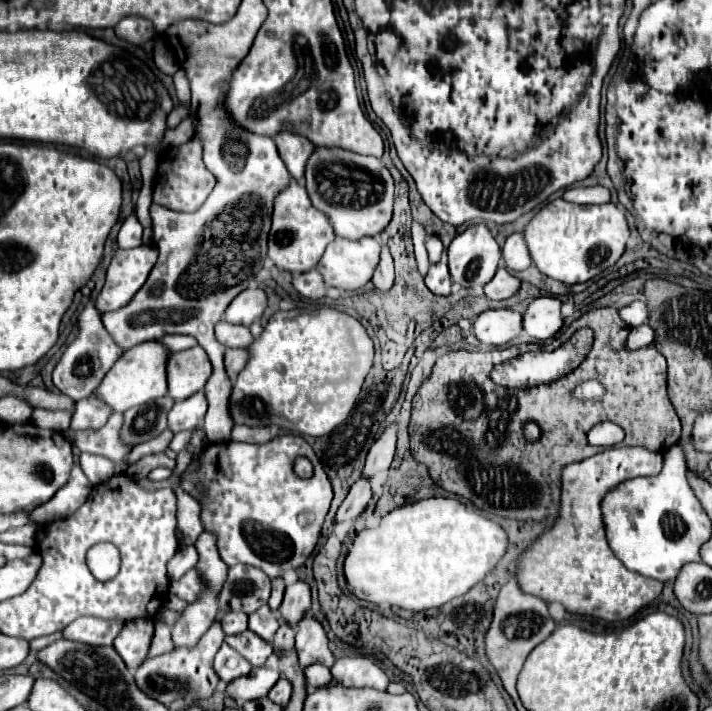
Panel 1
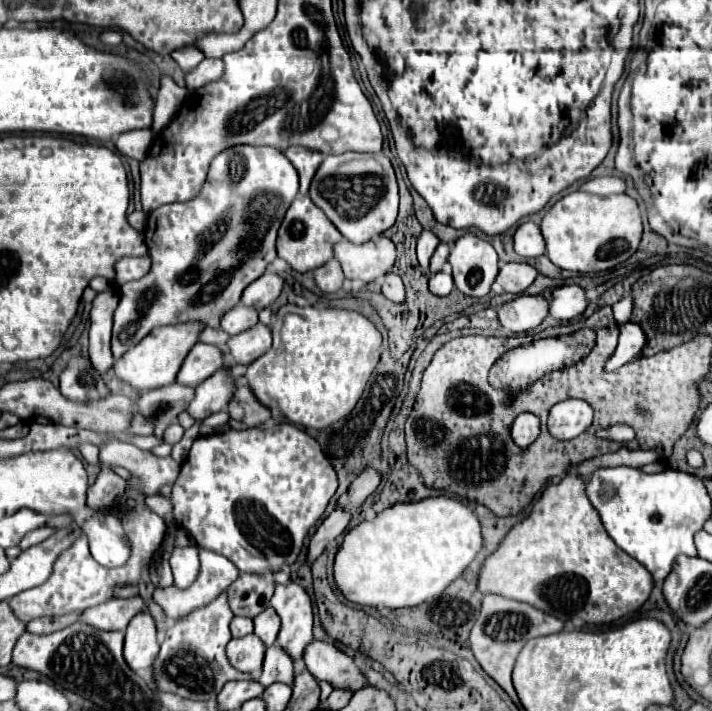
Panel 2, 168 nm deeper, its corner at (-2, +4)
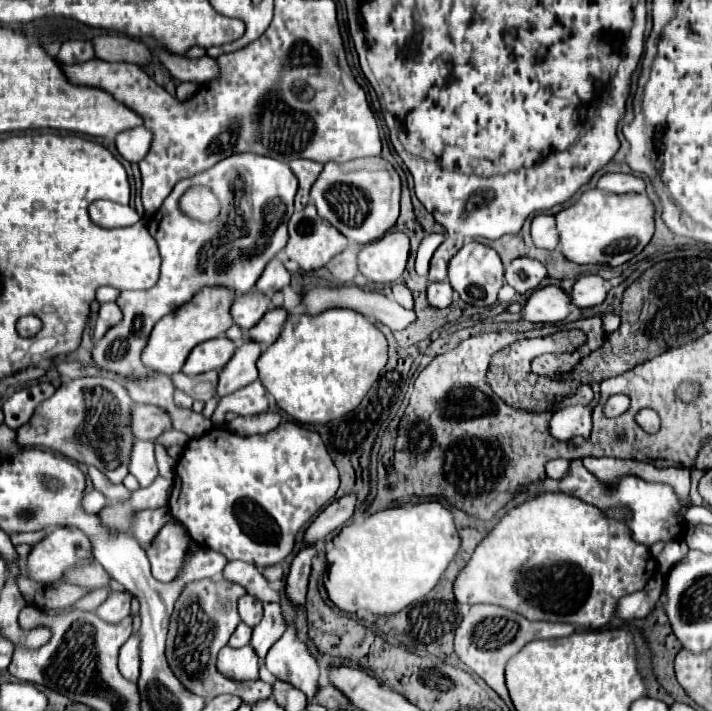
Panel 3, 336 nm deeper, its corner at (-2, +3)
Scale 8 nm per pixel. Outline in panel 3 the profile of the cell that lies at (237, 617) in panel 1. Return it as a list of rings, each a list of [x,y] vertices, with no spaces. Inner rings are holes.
[[[239,623],[237,629],[235,629],[235,633],[231,635],[229,645],[231,647],[243,647],[243,645],[249,643],[249,639],[251,639],[251,627],[247,627],[245,623]]]

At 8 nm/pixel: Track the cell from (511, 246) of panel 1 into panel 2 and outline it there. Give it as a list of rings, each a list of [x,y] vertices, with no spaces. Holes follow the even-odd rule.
[[[525,222],[515,232],[515,252],[521,256],[541,256],[545,254],[545,242],[539,226],[535,222]]]

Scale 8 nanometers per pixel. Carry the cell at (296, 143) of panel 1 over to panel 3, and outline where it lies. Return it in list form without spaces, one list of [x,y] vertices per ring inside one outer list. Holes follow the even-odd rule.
[[[293,159],[289,163],[289,167],[293,169],[295,177],[299,179],[299,191],[297,191],[297,197],[295,197],[295,209],[301,211],[309,203],[309,189],[315,183],[315,179],[319,177],[323,165],[317,163],[317,161],[311,161],[311,159]]]

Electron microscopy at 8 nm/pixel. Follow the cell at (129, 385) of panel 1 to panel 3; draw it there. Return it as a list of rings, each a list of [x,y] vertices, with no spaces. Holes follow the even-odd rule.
[[[223,287],[203,289],[191,303],[187,303],[187,305],[179,307],[177,311],[173,311],[171,315],[163,317],[153,327],[151,337],[141,353],[141,363],[153,373],[163,373],[163,375],[179,373],[187,355],[191,353],[191,349],[197,343],[215,339],[215,337],[223,335],[227,331],[227,327],[231,327],[231,315],[229,315],[231,301],[233,301],[233,293],[225,291]]]

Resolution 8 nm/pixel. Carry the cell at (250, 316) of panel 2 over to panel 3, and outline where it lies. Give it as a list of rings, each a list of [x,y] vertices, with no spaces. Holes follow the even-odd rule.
[[[251,291],[233,301],[231,317],[233,317],[235,325],[239,325],[243,331],[247,331],[265,315],[267,309],[269,309],[269,297],[259,295],[259,291]]]

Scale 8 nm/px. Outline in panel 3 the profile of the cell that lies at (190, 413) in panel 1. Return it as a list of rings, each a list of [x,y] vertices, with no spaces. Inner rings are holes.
[[[245,343],[235,351],[231,361],[219,371],[219,383],[217,383],[217,393],[215,397],[227,397],[235,393],[237,389],[253,383],[257,379],[257,367],[255,361],[261,355],[259,343]]]

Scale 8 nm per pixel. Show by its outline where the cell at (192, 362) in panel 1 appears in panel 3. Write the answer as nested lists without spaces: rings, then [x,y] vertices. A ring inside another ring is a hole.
[[[215,337],[209,339],[205,343],[199,343],[187,357],[185,365],[183,365],[183,373],[185,375],[199,375],[199,373],[207,373],[207,371],[219,371],[223,365],[227,365],[227,361],[231,359],[231,355],[235,353],[235,343],[231,343],[227,337]]]

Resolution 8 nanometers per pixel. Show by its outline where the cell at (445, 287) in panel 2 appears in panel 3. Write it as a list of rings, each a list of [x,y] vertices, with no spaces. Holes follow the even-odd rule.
[[[439,281],[439,283],[429,283],[427,287],[427,299],[433,307],[449,307],[451,305],[451,297],[453,297],[453,289],[449,285],[449,281]]]

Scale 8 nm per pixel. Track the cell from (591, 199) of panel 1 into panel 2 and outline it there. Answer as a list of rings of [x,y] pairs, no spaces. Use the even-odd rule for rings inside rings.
[[[599,176],[591,178],[581,186],[583,192],[597,194],[597,196],[611,196],[611,194],[621,194],[627,190],[627,184],[619,176]]]

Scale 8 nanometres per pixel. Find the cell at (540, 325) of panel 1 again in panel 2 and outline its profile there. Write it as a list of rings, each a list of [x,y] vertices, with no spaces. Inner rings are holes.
[[[569,284],[569,286],[561,286],[553,292],[549,310],[551,310],[553,318],[571,320],[571,318],[583,314],[587,304],[589,302],[585,296],[585,288],[581,288],[579,284]]]

